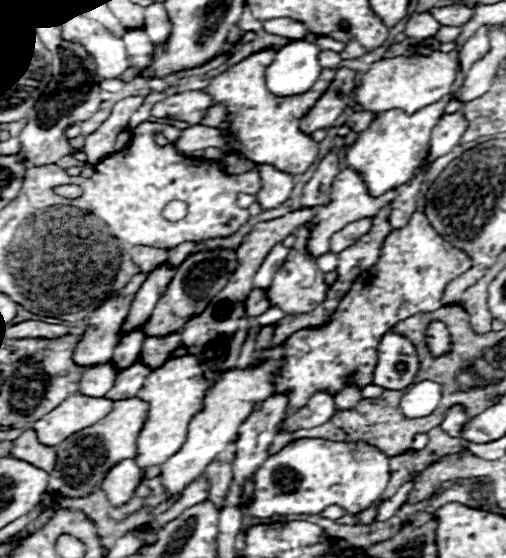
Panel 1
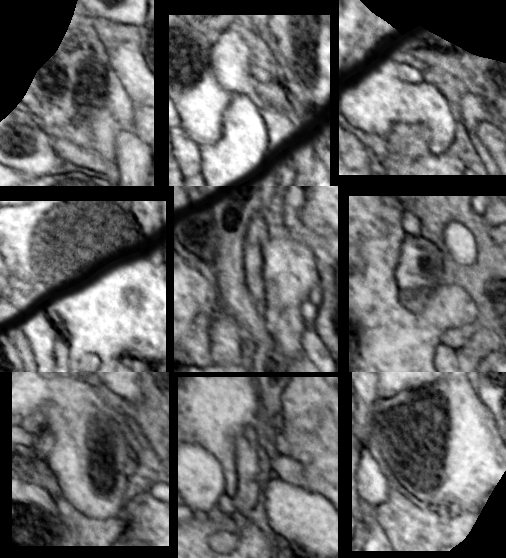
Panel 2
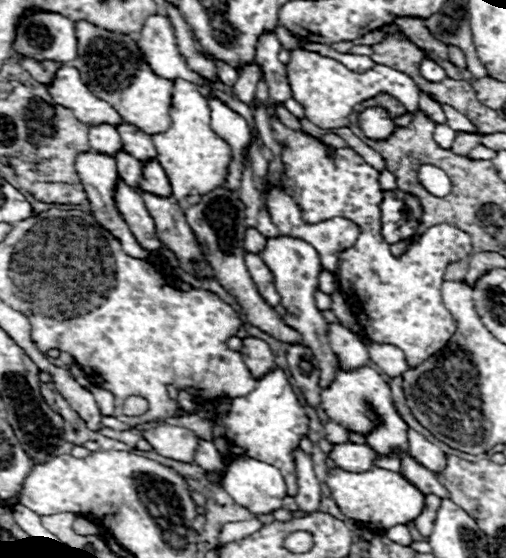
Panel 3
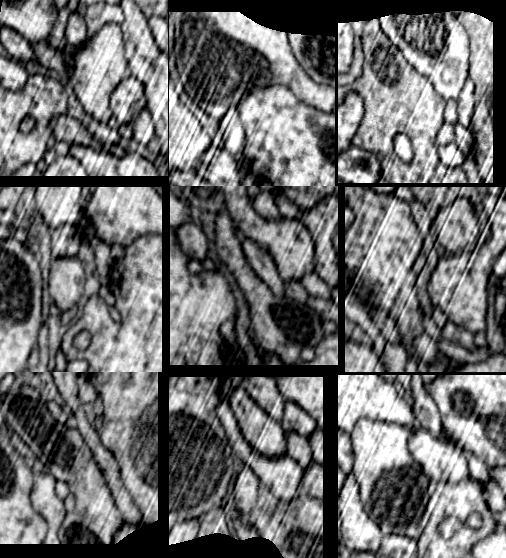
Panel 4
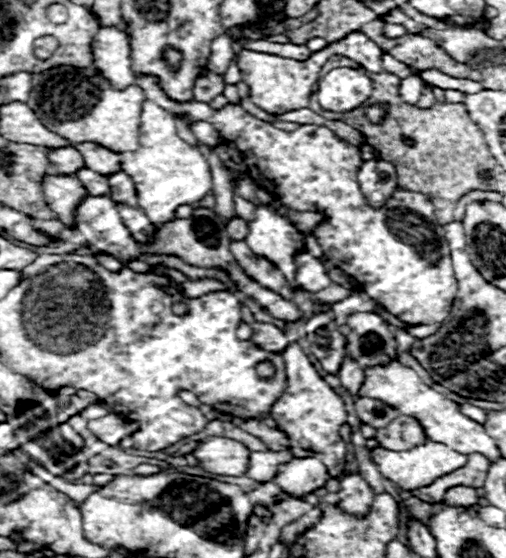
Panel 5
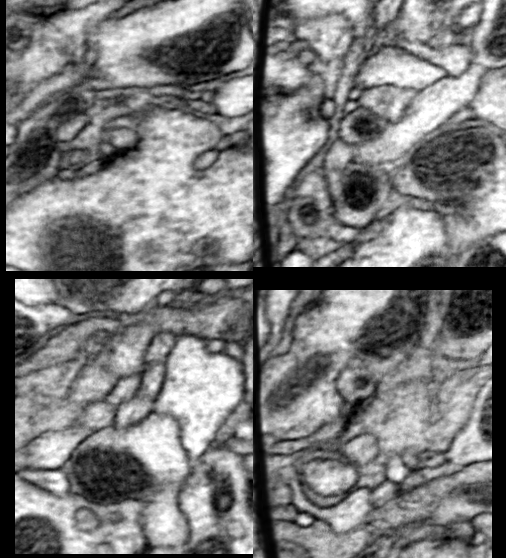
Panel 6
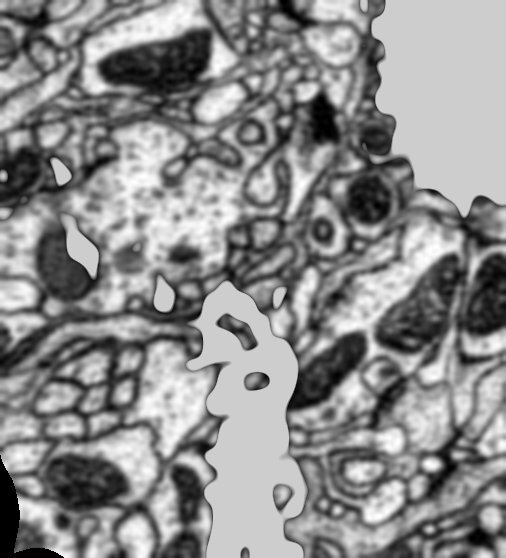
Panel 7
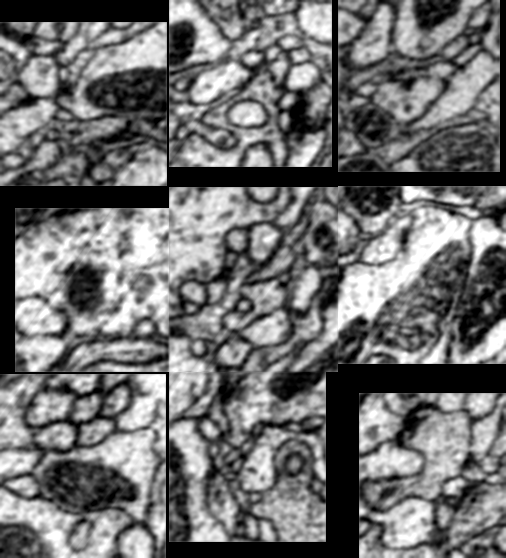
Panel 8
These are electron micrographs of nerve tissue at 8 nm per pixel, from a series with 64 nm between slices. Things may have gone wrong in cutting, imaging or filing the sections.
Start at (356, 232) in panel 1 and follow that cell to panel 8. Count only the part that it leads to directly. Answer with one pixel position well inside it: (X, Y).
(369, 191)

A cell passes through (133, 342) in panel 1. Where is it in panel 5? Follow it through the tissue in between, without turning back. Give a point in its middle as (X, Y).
(96, 184)

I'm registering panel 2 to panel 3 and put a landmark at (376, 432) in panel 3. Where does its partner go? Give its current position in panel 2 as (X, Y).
(328, 457)

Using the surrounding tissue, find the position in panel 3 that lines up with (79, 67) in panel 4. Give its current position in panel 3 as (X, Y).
(369, 517)

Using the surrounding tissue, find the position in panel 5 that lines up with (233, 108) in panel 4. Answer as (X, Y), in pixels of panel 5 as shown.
(428, 329)

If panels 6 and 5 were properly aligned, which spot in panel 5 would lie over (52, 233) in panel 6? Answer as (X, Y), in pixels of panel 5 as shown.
(42, 332)

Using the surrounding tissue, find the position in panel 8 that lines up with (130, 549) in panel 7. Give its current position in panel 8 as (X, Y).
(127, 550)

